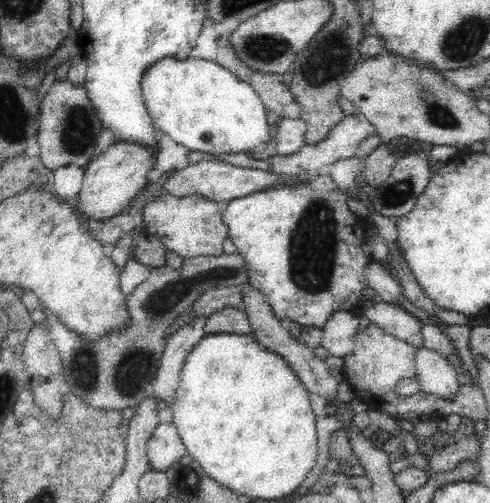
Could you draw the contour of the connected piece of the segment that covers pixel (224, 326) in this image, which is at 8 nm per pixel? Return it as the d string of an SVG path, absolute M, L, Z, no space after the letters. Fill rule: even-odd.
M226 307L226 309L210 315L206 320L204 332L205 336L222 333L250 335L252 327L245 311L236 309L236 307Z

